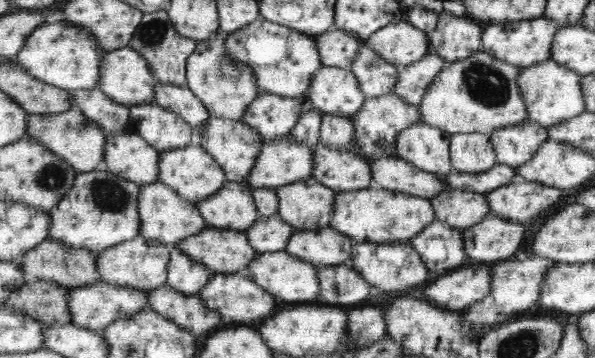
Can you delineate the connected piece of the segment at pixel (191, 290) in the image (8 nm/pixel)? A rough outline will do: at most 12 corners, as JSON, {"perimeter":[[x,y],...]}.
{"perimeter":[[170,246],[167,285],[198,295],[212,270]]}

